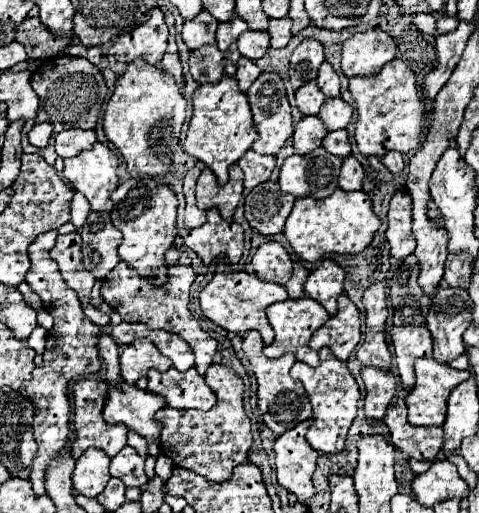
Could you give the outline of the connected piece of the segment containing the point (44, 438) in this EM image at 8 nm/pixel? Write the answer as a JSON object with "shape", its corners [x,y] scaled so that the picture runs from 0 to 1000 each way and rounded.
{"shape":[[[98,450],[81,458],[73,474],[65,474],[61,481],[65,524],[52,536],[52,548],[61,552],[61,559],[86,579],[90,598],[115,622],[115,634],[98,657],[98,676],[90,688],[90,715],[69,719],[69,739],[48,747],[48,762],[65,774],[73,797],[81,801],[69,817],[69,852],[77,860],[77,883],[73,883],[69,914],[61,926],[61,938],[69,942],[73,961],[94,961],[98,903],[123,883],[132,864],[140,864],[144,809],[148,809],[144,747],[173,735],[169,727],[186,727],[186,719],[190,727],[203,727],[211,719],[211,700],[207,700],[207,680],[203,680],[203,657],[211,653],[211,637],[203,637],[177,618],[165,579],[157,575],[148,559],[140,559],[140,552],[127,540],[127,528],[119,524],[119,513],[102,501],[102,485],[111,481],[119,458],[123,458],[119,450]]]}

